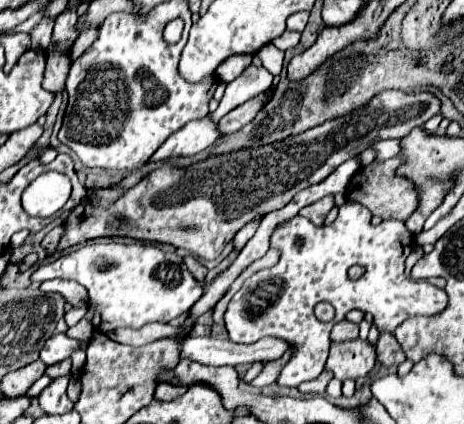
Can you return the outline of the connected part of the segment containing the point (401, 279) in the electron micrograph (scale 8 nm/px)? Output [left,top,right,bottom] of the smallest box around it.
[225,200,447,386]

